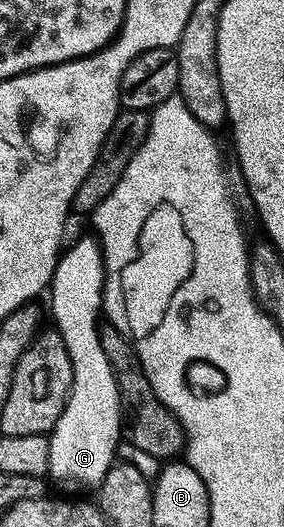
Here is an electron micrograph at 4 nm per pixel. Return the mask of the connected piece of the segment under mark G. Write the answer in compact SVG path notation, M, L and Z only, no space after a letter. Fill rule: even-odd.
M91 236L79 240L69 249L60 256L57 271L51 281L49 298L55 325L61 335L60 342L66 347L70 362L73 363L74 385L66 409L57 427L49 435L48 476L53 483L79 485L93 491L105 481L105 476L116 464L123 441L123 413L115 371L100 341L107 281L103 248Z

